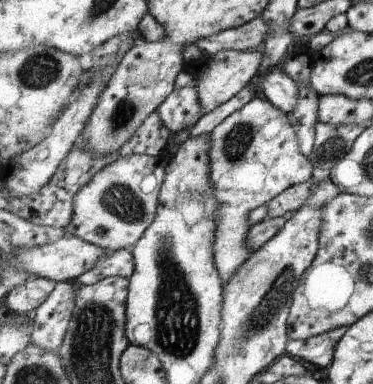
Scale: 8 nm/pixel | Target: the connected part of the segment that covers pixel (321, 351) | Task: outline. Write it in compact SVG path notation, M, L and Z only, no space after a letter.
M337 328L306 340L289 340L288 354L319 367L328 368L334 360L336 347L349 328Z

